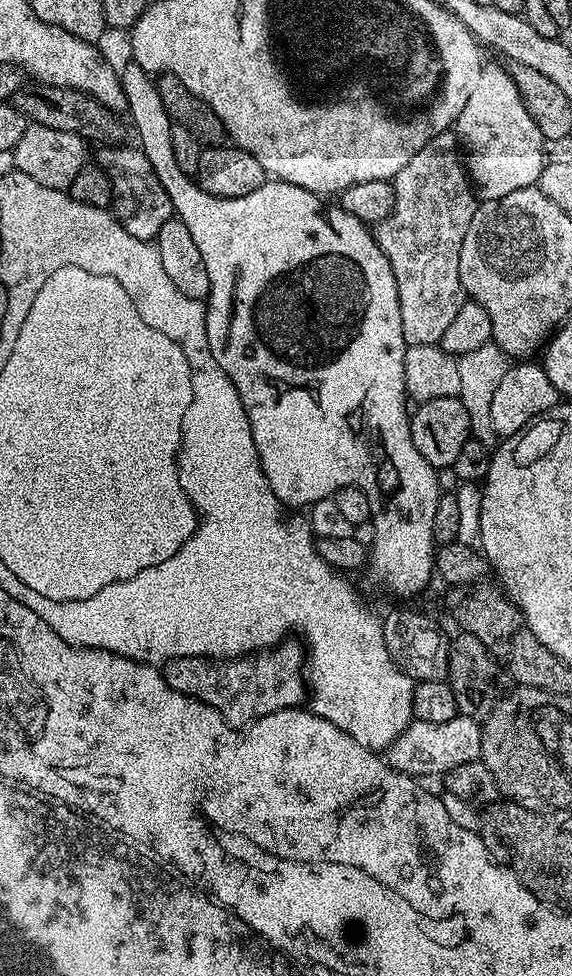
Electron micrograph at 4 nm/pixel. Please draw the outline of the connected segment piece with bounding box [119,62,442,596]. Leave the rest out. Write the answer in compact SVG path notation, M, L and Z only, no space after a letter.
M128 62L125 66L124 72L119 73L120 85L122 90L126 94L126 102L128 107L126 109L126 116L132 119L132 128L136 131L138 141L138 147L140 151L146 154L146 158L150 162L150 166L154 166L154 175L158 178L158 182L162 182L162 190L166 190L166 194L170 198L175 215L186 226L186 230L190 230L190 235L194 238L194 246L198 246L198 254L202 254L202 263L206 265L206 274L210 274L210 290L206 297L206 307L204 313L206 314L206 338L210 342L210 350L214 354L214 358L218 362L218 366L222 366L222 370L226 370L226 374L230 378L230 382L234 382L234 390L238 390L238 398L242 402L242 406L246 410L246 418L250 422L250 430L252 431L252 437L254 438L254 446L256 447L256 456L260 460L262 470L266 474L266 478L270 482L270 490L274 490L274 494L280 499L285 506L300 506L296 504L305 504L305 506L311 506L316 503L317 500L326 500L333 496L334 493L342 486L358 486L366 494L366 498L370 498L370 510L372 511L372 519L376 522L376 543L374 545L374 553L376 557L371 557L370 568L377 572L376 580L384 588L389 588L396 596L412 596L415 592L420 592L427 586L431 580L434 580L434 545L436 539L434 538L434 510L438 510L438 498L442 495L440 487L438 486L438 478L436 477L437 469L433 468L430 462L426 462L426 458L422 458L422 454L418 454L418 446L414 446L414 438L410 434L410 426L412 421L410 419L410 404L406 399L406 393L404 391L404 335L402 334L402 310L398 306L398 282L394 282L394 270L390 270L390 262L386 258L386 254L378 246L373 229L367 224L363 224L358 218L354 218L354 214L346 214L346 210L342 210L338 206L332 206L332 208L324 208L324 204L317 193L306 190L302 186L294 186L290 182L285 180L278 180L275 178L269 179L262 186L258 186L258 190L254 190L251 194L246 194L242 198L218 198L214 194L206 194L206 190L202 190L200 185L196 183L193 177L188 176L182 170L178 170L178 161L174 159L174 150L170 147L170 130L172 129L172 119L166 114L166 110L162 106L162 98L158 98L158 92L156 90L156 80L146 71L142 66L138 66L135 62Z

